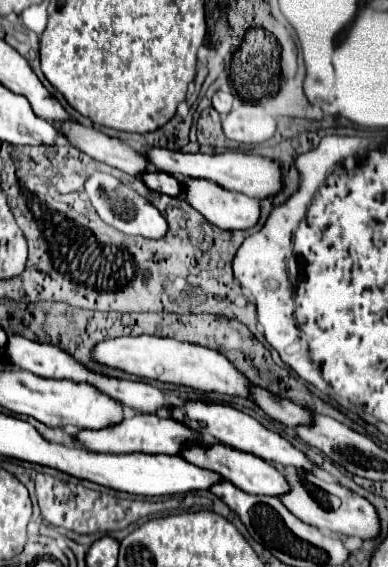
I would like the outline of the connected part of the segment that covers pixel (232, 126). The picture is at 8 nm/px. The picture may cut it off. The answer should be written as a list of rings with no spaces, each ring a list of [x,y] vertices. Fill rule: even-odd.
[[[243,102],[233,106],[221,120],[225,138],[239,144],[261,144],[273,138],[277,120],[259,104]]]

